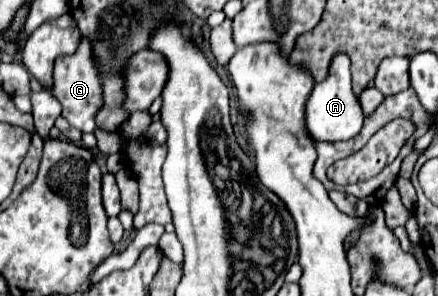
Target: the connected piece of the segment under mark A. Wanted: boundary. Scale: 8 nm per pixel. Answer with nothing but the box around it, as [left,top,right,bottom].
[306,53,364,143]

